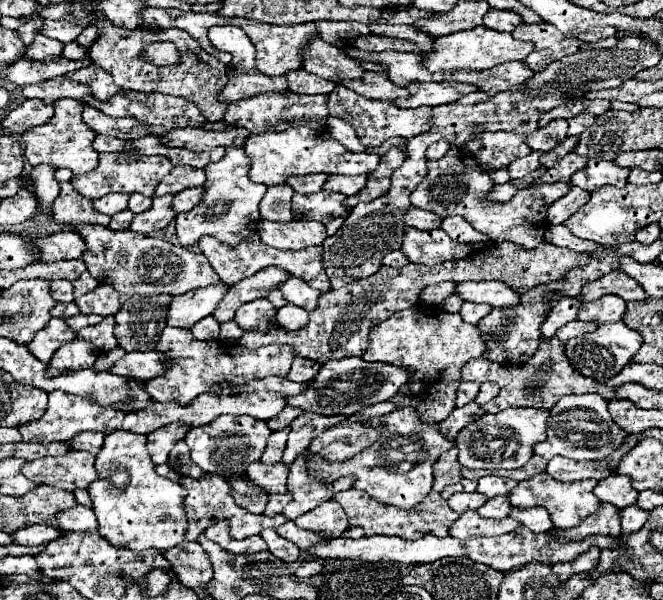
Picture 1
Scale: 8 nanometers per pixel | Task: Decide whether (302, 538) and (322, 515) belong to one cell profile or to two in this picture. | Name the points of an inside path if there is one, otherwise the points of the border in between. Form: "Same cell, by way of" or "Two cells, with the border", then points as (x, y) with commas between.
Two cells, with the border (295, 521), (295, 524), (299, 526), (299, 528), (312, 530), (313, 532), (318, 532), (320, 535), (323, 535), (324, 537), (330, 539)

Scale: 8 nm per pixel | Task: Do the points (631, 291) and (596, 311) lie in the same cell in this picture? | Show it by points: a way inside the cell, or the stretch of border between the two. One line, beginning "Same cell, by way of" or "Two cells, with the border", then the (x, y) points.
Two cells, with the border (582, 303), (595, 302), (595, 300), (611, 294), (620, 296), (626, 303)

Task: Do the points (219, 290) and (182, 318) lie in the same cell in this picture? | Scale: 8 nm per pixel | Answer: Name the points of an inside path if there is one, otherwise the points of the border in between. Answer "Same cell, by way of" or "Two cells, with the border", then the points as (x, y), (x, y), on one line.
Same cell, by way of (200, 310)

